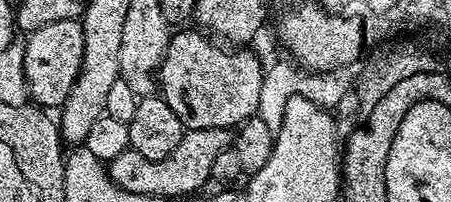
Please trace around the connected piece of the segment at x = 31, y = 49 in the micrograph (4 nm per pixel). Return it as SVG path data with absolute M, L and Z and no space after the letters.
M62 21L41 27L41 31L26 38L24 51L23 75L27 80L30 100L40 107L62 106L82 67L83 35L80 22Z

